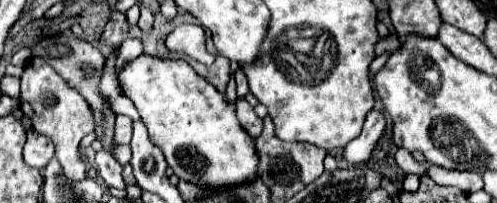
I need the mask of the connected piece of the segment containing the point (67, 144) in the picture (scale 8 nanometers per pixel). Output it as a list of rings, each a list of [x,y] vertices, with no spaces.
[[[33,57],[21,75],[19,103],[21,111],[33,121],[33,129],[53,141],[55,157],[59,159],[65,173],[65,185],[73,187],[77,181],[85,179],[87,171],[83,155],[79,151],[79,141],[93,131],[93,113],[87,101],[75,89],[69,89],[69,85],[61,79],[61,75],[53,71],[51,65],[47,65],[41,57]]]

